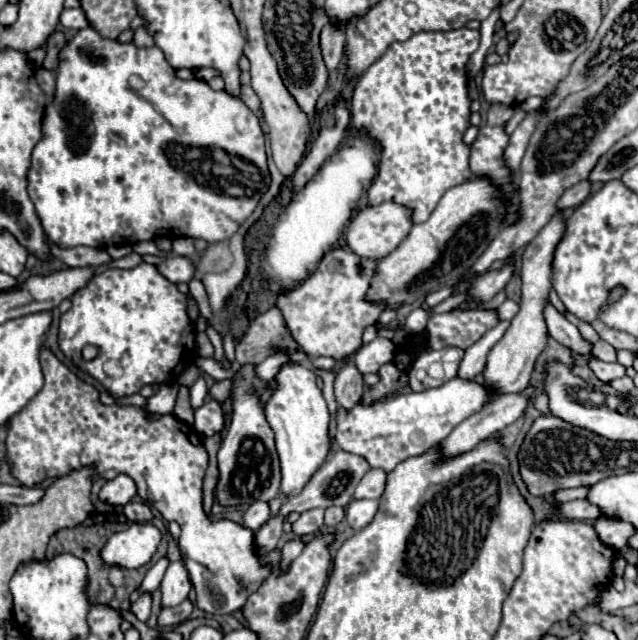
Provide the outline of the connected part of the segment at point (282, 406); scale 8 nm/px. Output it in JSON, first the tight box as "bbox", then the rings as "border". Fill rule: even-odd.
{"bbox":[266,364,332,498],"border":[[[286,364],[276,376],[276,392],[266,404],[266,420],[276,434],[276,448],[282,466],[280,494],[284,498],[300,494],[314,472],[324,464],[332,444],[328,436],[330,412],[326,408],[322,390],[316,384],[316,374],[302,364]]]}

